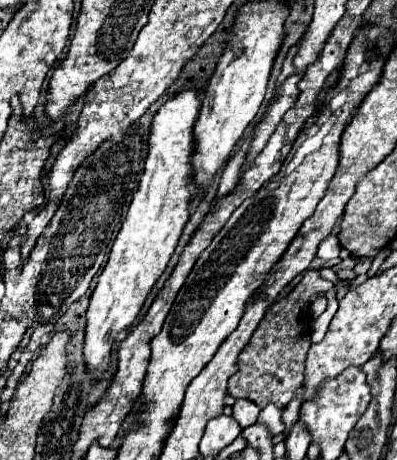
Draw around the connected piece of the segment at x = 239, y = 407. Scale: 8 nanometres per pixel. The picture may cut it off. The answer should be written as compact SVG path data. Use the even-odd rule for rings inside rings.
M238 398L232 406L232 416L242 428L254 424L258 418L258 412L260 412L260 408L254 402L248 402L248 398Z

